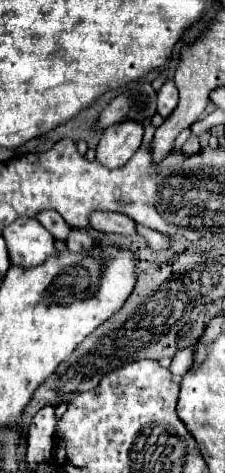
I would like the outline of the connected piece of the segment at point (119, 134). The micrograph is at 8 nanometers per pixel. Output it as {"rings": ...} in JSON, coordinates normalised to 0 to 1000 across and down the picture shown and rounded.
{"rings":[[[529,260],[511,268],[484,268],[476,277],[458,277],[431,307],[431,340],[476,357],[529,357],[627,311],[627,294],[627,260]]]}

